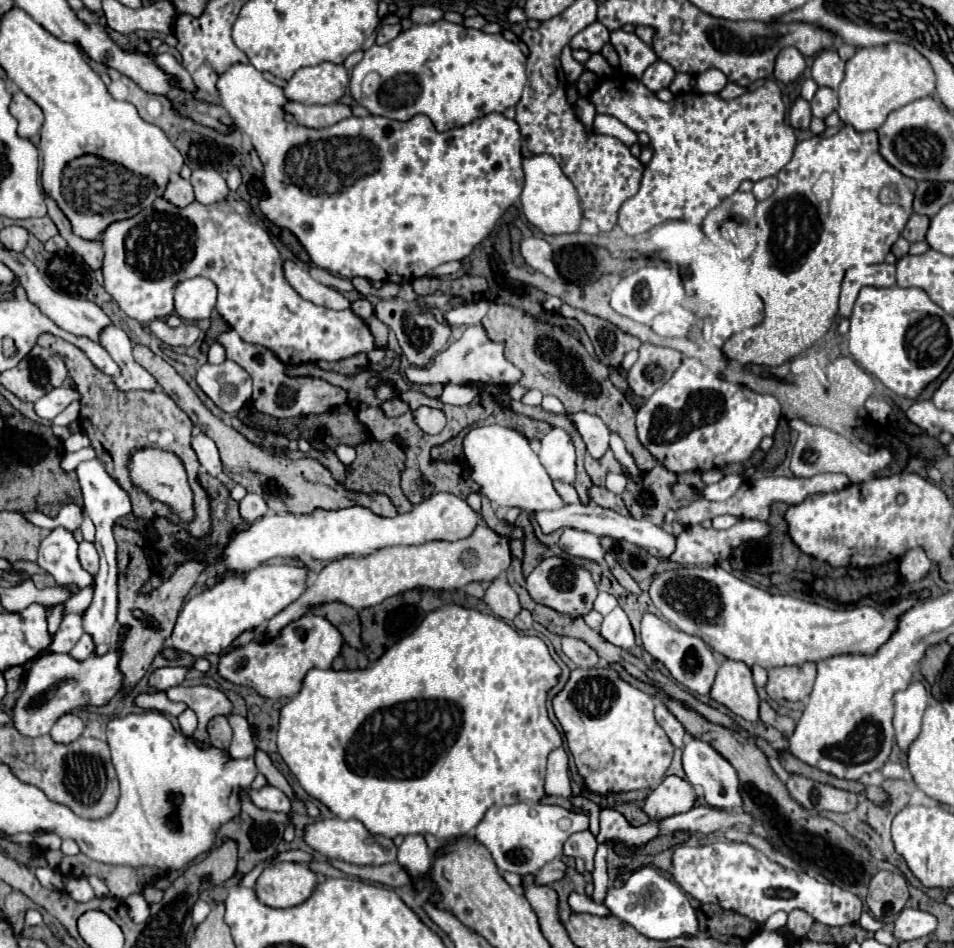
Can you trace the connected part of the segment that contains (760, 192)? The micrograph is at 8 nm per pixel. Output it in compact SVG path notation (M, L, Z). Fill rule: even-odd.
M766 177L766 179L760 179L760 181L754 183L752 193L758 201L764 201L766 197L770 197L776 191L776 187L778 187L778 179L776 177Z

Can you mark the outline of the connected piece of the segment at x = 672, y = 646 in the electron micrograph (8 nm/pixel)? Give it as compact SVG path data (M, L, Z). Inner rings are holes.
M646 613L642 617L642 645L654 659L658 659L666 665L666 669L670 671L674 681L678 681L686 689L700 693L700 695L710 693L716 671L718 671L718 663L714 661L712 651L708 649L708 645L700 637L688 635L688 633L668 625L666 621L662 621L658 615Z

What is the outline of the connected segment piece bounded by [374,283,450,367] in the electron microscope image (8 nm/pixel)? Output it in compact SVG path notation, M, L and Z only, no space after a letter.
M402 283L400 295L396 299L380 301L376 305L376 309L374 309L374 315L380 321L384 321L390 329L394 329L396 339L398 339L400 349L402 349L402 355L410 361L410 365L414 365L414 367L426 367L432 361L432 357L442 351L444 343L450 337L450 329L448 329L448 325L438 323L434 317L422 315L420 309L418 309L418 303L414 303L414 299L416 299L416 293L412 291L410 283Z

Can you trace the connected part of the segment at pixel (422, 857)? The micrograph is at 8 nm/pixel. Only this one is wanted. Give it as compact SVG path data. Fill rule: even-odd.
M408 835L404 839L404 843L398 849L398 863L402 867L406 867L412 877L428 871L428 867L432 863L432 855L430 855L422 835Z

